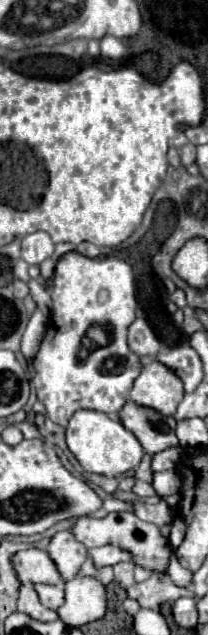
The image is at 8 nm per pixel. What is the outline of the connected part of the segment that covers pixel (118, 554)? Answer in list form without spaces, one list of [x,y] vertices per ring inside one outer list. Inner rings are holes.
[[[101,546],[101,548],[91,548],[89,558],[93,560],[95,568],[105,568],[105,566],[115,566],[123,560],[131,560],[131,554],[117,546]]]

